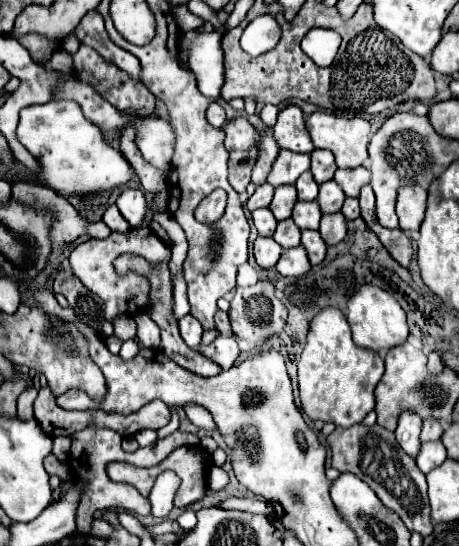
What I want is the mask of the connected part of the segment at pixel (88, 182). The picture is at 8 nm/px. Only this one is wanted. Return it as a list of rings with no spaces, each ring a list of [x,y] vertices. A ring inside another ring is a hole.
[[[52,100],[20,110],[18,138],[28,152],[40,160],[40,180],[66,196],[100,192],[124,184],[132,176],[126,158],[104,142],[102,132],[84,118],[82,108],[74,100]],[[66,182],[66,184],[64,184]],[[66,186],[66,190],[64,190]]]

